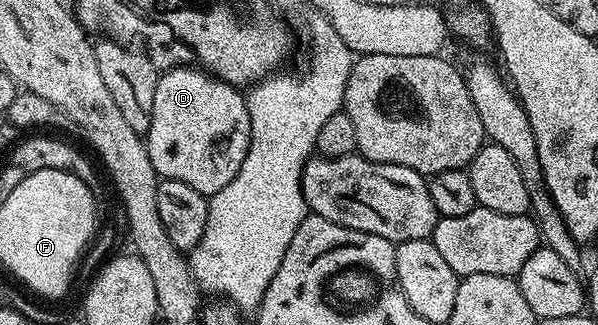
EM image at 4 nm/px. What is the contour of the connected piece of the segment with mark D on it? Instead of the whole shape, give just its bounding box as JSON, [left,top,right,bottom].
[146,65,251,197]

